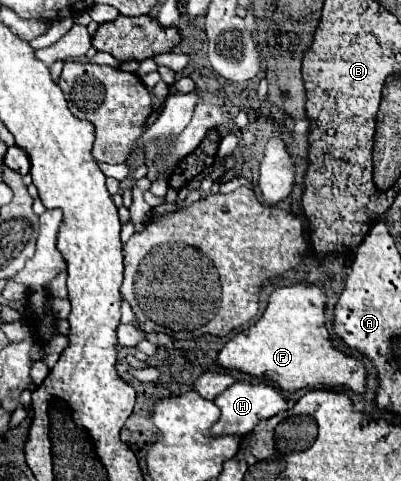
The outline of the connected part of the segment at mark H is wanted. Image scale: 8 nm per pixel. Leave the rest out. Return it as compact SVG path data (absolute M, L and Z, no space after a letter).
M239 380L233 386L229 386L225 392L221 392L221 396L215 398L215 404L221 408L221 420L213 426L213 434L221 436L221 434L249 434L255 424L259 424L261 420L267 420L283 410L287 410L287 400L283 398L283 394L279 392L279 388L267 384L267 382L245 382Z

